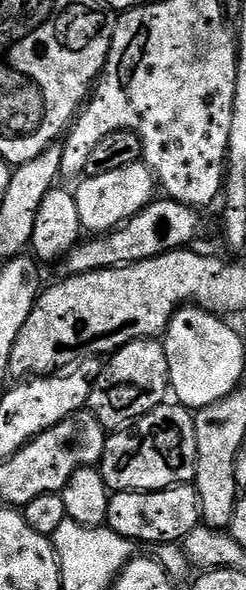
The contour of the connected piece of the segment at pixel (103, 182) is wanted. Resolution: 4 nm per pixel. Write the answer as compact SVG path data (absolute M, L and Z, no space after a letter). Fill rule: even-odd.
M146 164L130 165L121 167L117 171L109 171L109 175L97 175L96 177L83 177L78 182L79 189L74 190L75 202L77 203L77 215L81 215L81 223L84 230L91 235L102 235L118 229L129 219L133 219L144 207L150 205L155 193L155 177L146 169Z

